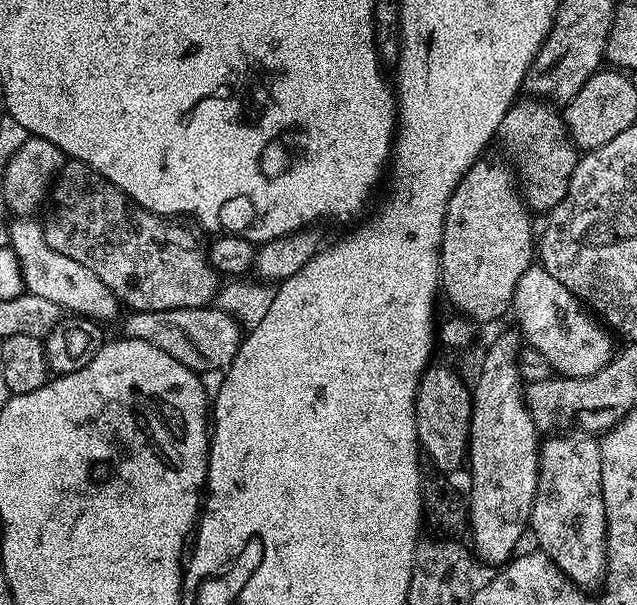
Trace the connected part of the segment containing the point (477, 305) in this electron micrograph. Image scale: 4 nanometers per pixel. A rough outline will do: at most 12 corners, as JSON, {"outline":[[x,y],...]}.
{"outline":[[482,157],[451,193],[444,294],[510,314],[535,263],[510,164]]}

